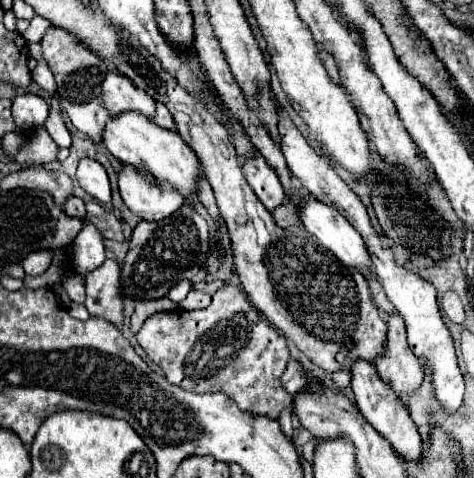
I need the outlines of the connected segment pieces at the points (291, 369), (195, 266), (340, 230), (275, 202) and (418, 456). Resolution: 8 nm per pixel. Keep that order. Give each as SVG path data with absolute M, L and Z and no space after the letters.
M298 360L288 362L288 368L282 376L282 388L286 388L286 392L290 396L296 396L298 392L302 392L306 388L306 378L302 372L302 364Z
M184 204L172 216L160 222L138 222L120 270L122 300L126 300L126 282L128 300L134 304L164 298L172 286L182 280L192 280L204 268L202 262L208 258L208 246L208 222L190 204Z
M312 196L310 200L306 200L306 202L302 200L302 202L298 204L298 208L300 208L300 218L302 218L304 228L306 228L310 234L314 234L314 236L320 240L320 244L326 246L344 266L352 266L352 268L356 268L356 270L360 270L360 272L364 272L364 270L374 272L372 256L368 254L364 240L360 238L360 234L350 226L350 222L348 222L338 210L334 210L334 208L322 204L322 202L318 202L314 196Z
M256 156L254 160L244 160L244 176L268 212L274 212L278 206L284 204L284 188L276 172L266 164L262 156Z
M356 362L352 368L352 392L356 396L356 406L360 408L360 414L374 426L374 430L378 430L378 434L382 434L382 438L386 438L386 442L390 442L394 454L398 454L404 462L420 462L422 460L422 438L420 432L416 428L416 424L412 422L406 406L402 406L402 402L390 394L390 388L382 382L382 378L378 376L374 364L368 362Z

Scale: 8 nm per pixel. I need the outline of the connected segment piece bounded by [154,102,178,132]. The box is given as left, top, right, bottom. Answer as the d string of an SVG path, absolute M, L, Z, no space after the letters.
M162 102L156 104L156 118L154 118L154 122L156 122L160 128L164 128L164 130L174 130L174 132L178 132L178 128L174 126L172 114L166 110L166 106L164 106Z

